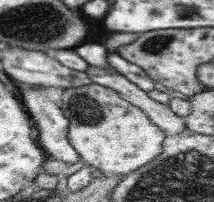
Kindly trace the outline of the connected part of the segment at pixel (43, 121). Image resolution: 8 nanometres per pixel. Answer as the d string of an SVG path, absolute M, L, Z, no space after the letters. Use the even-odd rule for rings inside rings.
M41 87L26 89L24 101L38 122L38 143L43 147L44 153L49 158L64 163L81 161L80 153L68 137L71 121L61 106L58 107L54 101L50 101Z

